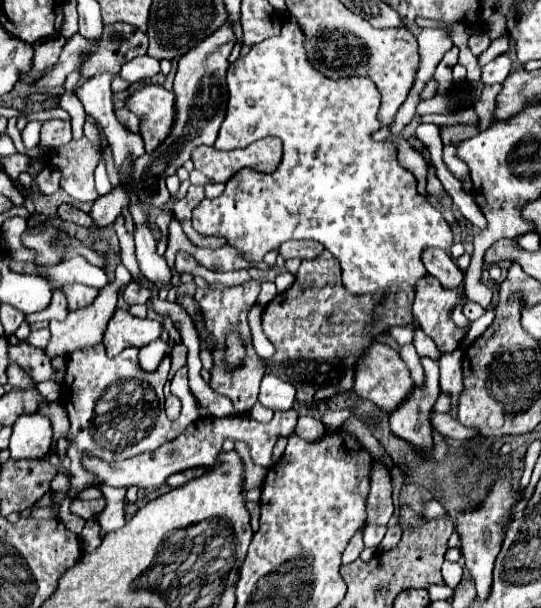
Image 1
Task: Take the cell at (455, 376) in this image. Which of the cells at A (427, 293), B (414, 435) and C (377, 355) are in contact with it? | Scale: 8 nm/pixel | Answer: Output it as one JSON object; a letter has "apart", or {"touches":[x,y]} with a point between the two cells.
{"A":{"touches":[450,350]},"B":{"touches":[439,375]},"C":"apart"}

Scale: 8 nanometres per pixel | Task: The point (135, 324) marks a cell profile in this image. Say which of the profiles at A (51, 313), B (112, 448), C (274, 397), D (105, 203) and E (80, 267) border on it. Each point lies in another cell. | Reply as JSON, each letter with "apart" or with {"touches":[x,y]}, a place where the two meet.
{"A":"apart","B":{"touches":[117,353]},"C":"apart","D":"apart","E":"apart"}

